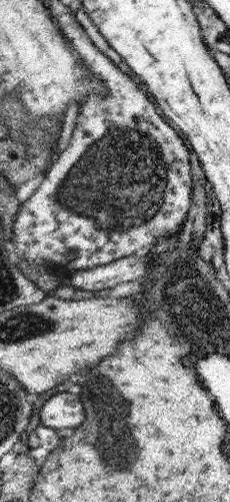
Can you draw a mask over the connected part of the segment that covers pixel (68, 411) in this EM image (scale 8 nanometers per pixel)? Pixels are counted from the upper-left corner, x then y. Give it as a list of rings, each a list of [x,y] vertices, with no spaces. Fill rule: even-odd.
[[[59,392],[43,403],[40,417],[40,424],[47,428],[77,428],[85,418],[85,408],[79,396]]]

